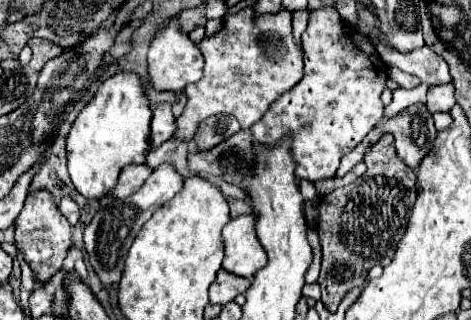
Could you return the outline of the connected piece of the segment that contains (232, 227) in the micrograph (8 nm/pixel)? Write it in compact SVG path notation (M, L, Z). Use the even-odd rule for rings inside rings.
M253 214L233 218L223 228L223 240L225 240L223 268L227 272L233 272L235 276L253 278L255 272L265 266L267 254L257 240L253 228Z

